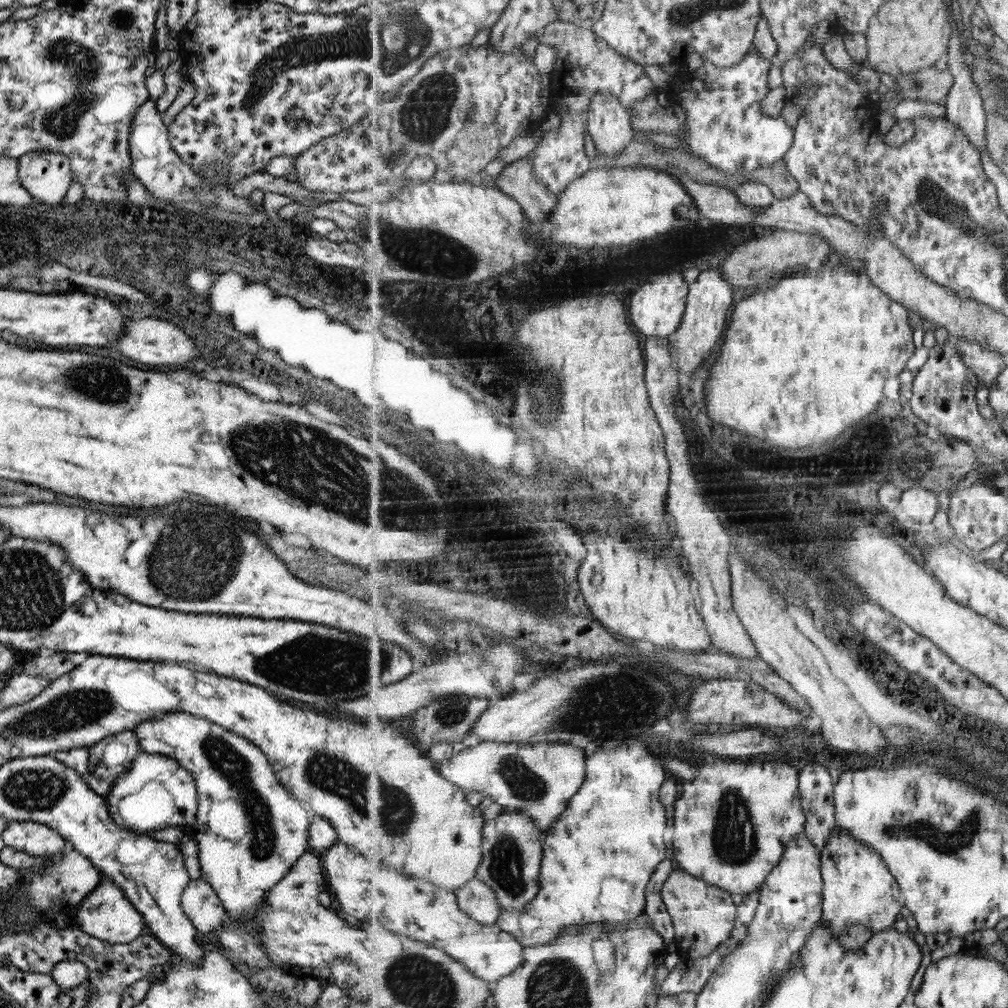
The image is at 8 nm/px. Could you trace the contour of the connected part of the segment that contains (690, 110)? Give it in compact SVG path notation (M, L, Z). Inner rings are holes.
M751 48L751 50L743 57L743 60L740 60L735 66L715 66L711 61L704 61L702 65L694 70L691 73L690 82L682 83L683 89L683 102L678 102L677 104L681 104L683 109L686 110L686 131L682 134L682 142L686 144L686 150L691 152L694 156L701 158L708 162L713 168L718 168L721 172L725 174L730 173L747 173L753 172L753 170L757 170L757 168L761 168L761 166L772 165L776 163L778 160L783 159L787 154L787 151L791 148L795 138L795 128L791 128L785 120L778 116L769 116L769 114L760 113L759 107L757 105L757 100L769 94L769 70L771 70L772 59L769 57L760 55L760 52L757 52L755 48Z

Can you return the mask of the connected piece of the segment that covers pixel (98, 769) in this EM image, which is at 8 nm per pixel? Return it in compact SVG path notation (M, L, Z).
M130 730L103 737L86 749L87 772L99 780L106 778L111 782L128 769L128 764L137 753L142 752L138 747L136 736Z

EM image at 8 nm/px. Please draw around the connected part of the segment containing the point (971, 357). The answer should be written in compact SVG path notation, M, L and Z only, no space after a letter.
M949 334L949 342L955 342L958 352L962 354L962 359L967 363L967 367L979 377L980 382L984 382L987 388L994 385L999 376L1005 370L1005 360L1003 355L987 348L983 348L980 344L967 342L963 338L951 337Z

